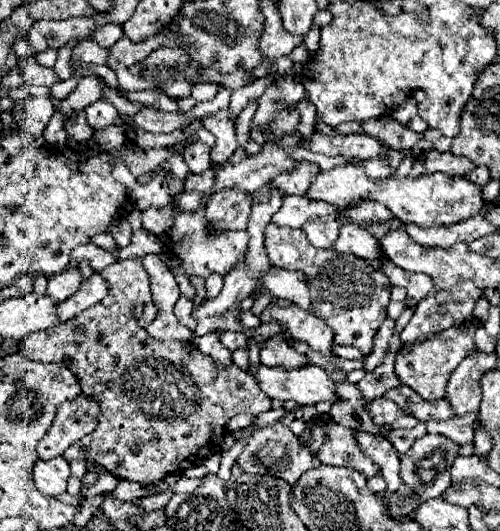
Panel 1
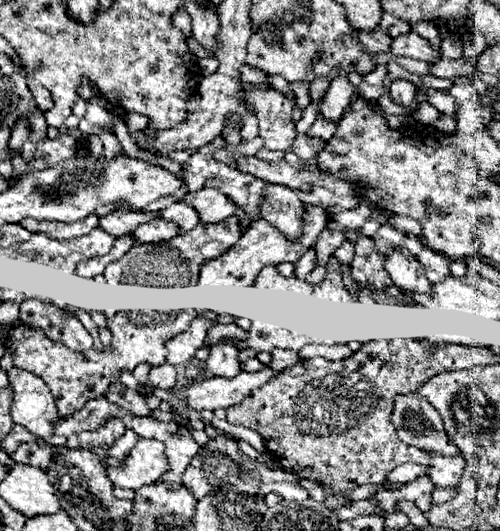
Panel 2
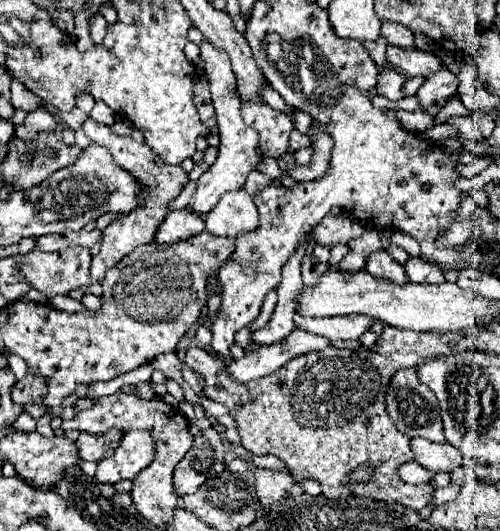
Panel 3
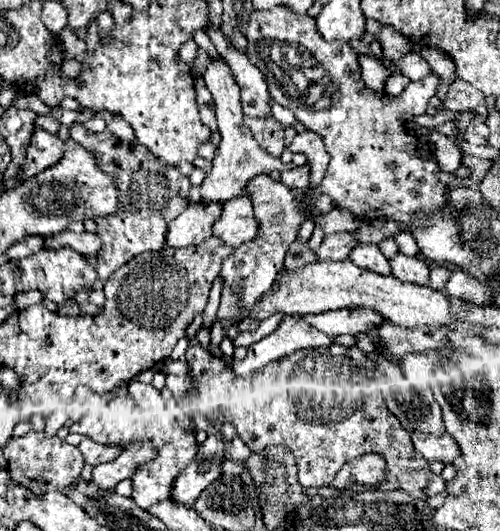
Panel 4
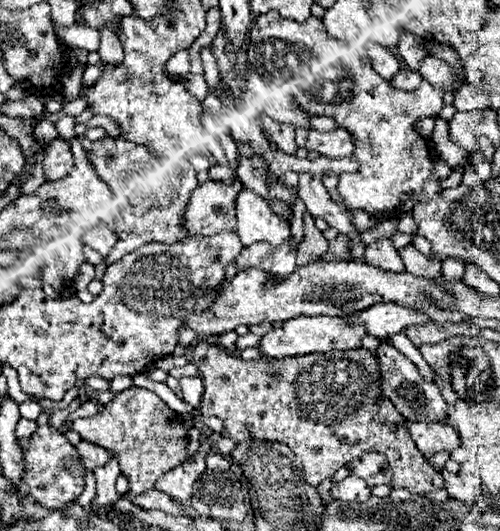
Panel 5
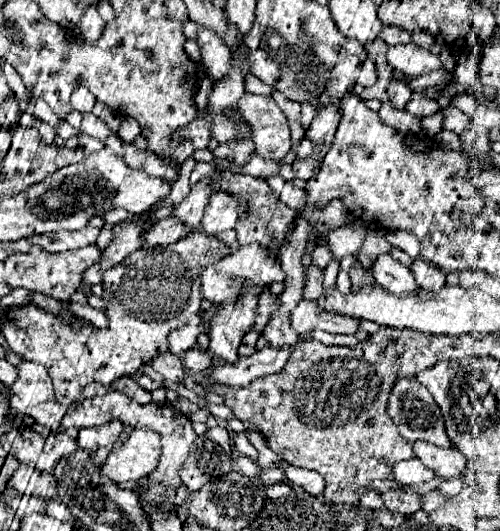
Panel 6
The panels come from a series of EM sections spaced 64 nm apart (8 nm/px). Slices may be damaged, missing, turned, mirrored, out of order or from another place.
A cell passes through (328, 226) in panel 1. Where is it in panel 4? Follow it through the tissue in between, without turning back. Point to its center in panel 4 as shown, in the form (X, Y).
(238, 158)

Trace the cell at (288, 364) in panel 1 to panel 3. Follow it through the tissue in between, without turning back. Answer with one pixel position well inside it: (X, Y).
(390, 179)

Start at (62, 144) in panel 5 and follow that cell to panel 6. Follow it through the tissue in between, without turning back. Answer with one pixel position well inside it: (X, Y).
(30, 161)

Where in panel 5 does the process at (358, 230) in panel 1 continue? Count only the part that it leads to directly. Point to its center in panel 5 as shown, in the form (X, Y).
(211, 209)

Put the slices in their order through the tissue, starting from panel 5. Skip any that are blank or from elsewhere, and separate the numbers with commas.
5, 4, 3, 6, 2, 1

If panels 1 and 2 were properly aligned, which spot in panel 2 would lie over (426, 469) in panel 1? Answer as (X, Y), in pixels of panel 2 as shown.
(72, 478)

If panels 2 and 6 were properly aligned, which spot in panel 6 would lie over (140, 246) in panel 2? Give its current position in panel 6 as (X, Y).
(139, 254)

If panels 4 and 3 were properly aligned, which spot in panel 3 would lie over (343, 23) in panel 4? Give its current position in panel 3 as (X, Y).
(354, 19)

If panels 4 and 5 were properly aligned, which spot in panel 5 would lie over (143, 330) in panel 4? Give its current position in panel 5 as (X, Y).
(145, 322)

